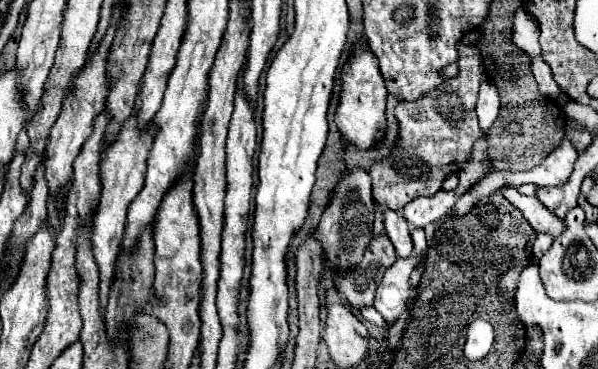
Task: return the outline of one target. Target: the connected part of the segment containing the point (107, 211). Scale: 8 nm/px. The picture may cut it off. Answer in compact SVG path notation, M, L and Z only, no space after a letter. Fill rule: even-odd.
M130 116L130 124L126 124L126 128L122 128L122 136L118 136L118 140L110 144L100 164L102 192L100 192L100 202L92 216L90 242L92 242L94 260L100 272L100 314L102 316L106 314L108 294L114 282L114 268L116 268L114 264L116 264L116 256L120 252L120 244L124 236L126 204L130 204L130 200L134 200L134 196L138 194L138 188L142 188L142 160L146 160L146 148L150 148L150 126L146 128L146 136L134 136L134 116Z

